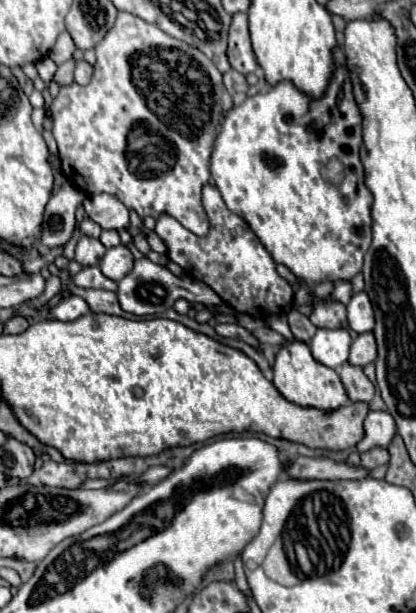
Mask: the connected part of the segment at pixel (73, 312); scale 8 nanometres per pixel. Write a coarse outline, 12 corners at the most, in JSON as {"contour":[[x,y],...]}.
{"contour":[[77,295],[61,299],[49,307],[57,321],[73,321],[89,311]]}

